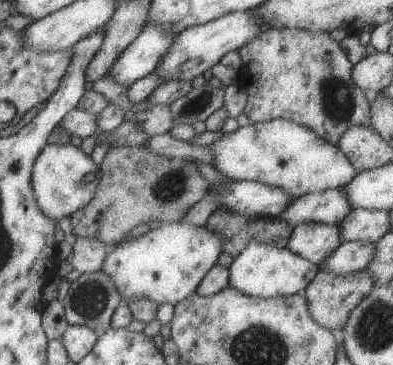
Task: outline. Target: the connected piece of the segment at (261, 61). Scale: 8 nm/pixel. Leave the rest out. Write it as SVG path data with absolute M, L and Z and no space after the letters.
M267 27L237 51L244 62L237 84L248 94L243 112L246 112L252 123L278 118L294 121L313 130L320 138L334 146L338 146L342 134L346 134L350 126L372 127L369 94L352 81L353 64L340 43L334 40L329 32Z

